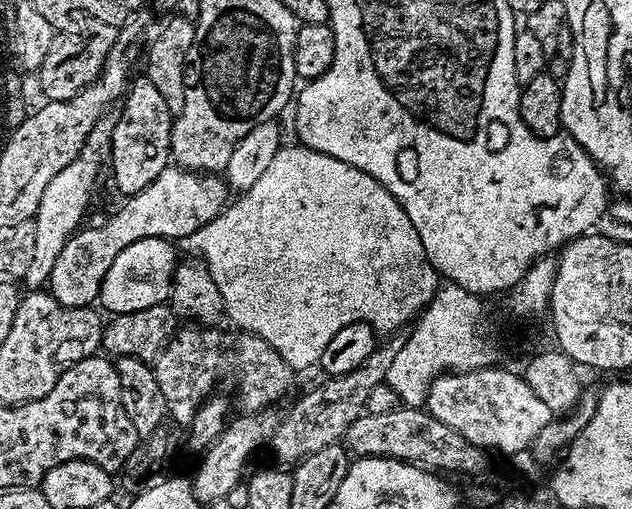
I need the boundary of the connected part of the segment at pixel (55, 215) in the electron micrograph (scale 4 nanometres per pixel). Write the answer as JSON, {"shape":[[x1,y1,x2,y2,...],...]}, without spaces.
{"shape":[[111,107,104,112,101,119,93,125,93,129,86,137,81,151,78,152,69,165,63,167,49,181,48,187,45,187,41,203,38,204,38,211,33,218,37,227,36,250,33,253,32,266,27,270,23,280,24,286,28,290,38,290,50,280,53,266,57,261,57,255,61,253,61,249,68,238,83,223,81,221,91,201,101,169,102,167,104,169,110,162,113,132,119,121,120,110,118,108]]}

